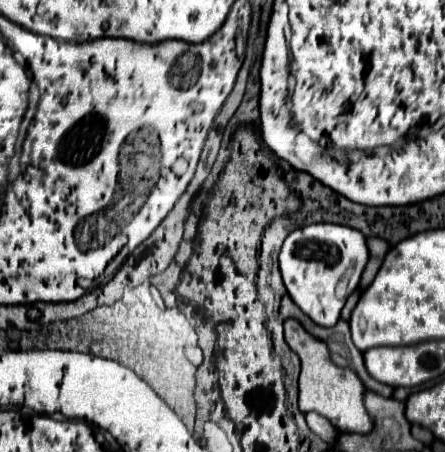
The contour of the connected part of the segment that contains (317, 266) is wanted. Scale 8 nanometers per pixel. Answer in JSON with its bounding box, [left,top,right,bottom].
[279,224,367,326]

